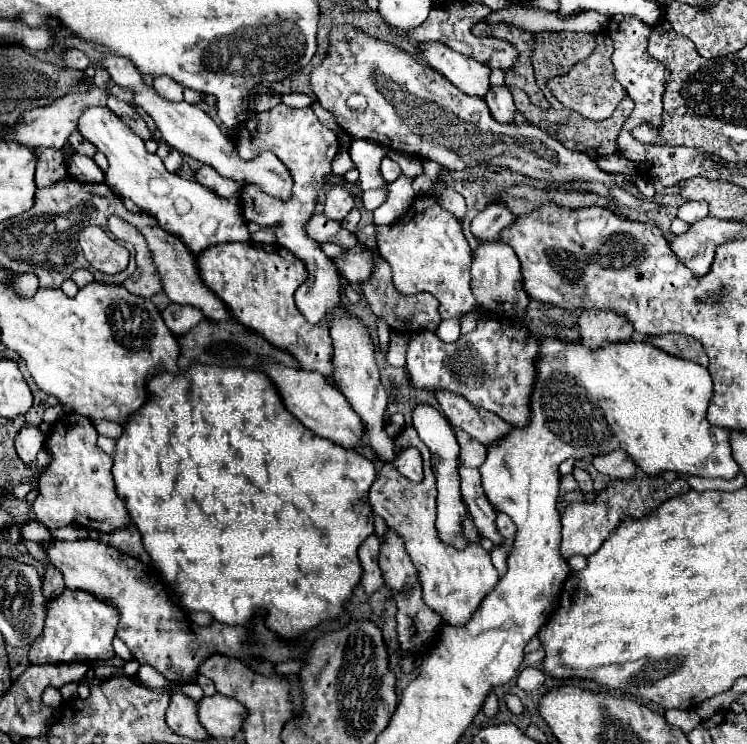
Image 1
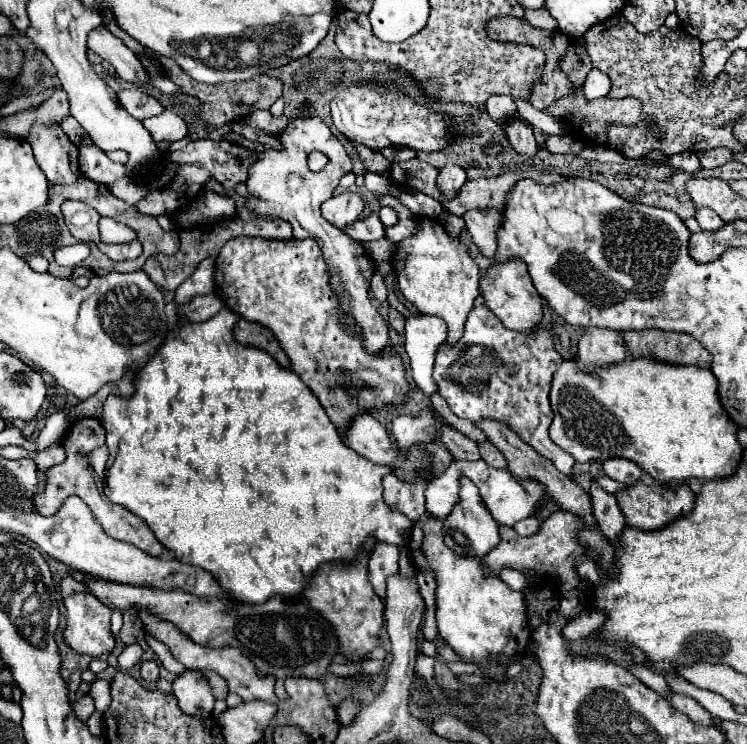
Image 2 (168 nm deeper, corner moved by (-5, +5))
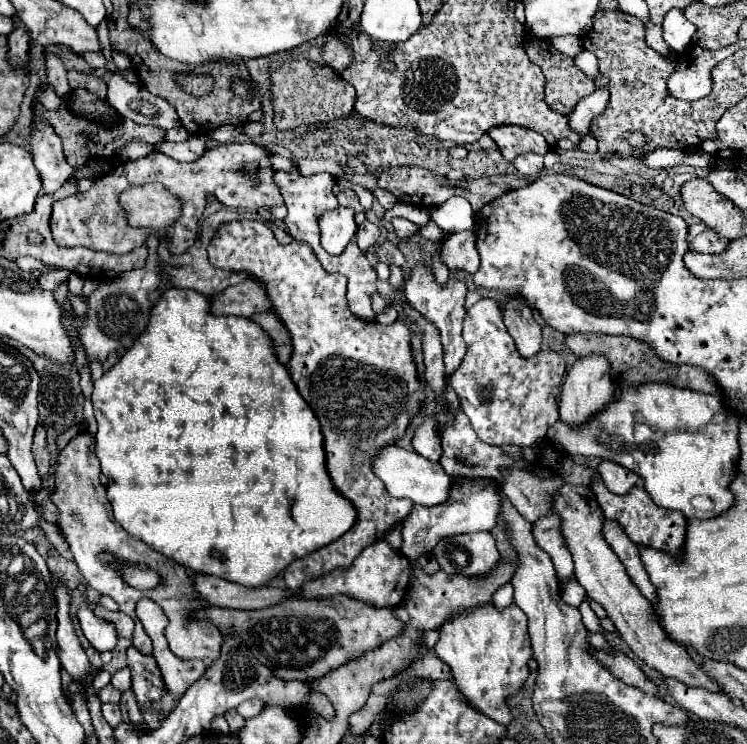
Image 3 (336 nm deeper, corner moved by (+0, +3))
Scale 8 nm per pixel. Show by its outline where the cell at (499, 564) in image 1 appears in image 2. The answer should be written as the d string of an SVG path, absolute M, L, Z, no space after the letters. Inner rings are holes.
M512 569L500 571L500 579L504 579L504 581L508 583L508 587L512 587L512 589L516 589L516 591L522 591L524 585L526 585L524 575L520 575L520 571L512 571Z

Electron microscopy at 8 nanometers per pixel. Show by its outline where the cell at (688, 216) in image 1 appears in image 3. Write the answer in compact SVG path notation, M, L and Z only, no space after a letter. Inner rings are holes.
M705 229L701 235L697 235L693 239L691 249L697 251L697 253L715 255L715 253L723 253L723 249L727 249L727 243L721 241L713 229Z

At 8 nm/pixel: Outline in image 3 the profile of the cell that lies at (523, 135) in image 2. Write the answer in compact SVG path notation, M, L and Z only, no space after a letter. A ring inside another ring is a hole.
M525 153L513 161L515 169L525 177L535 177L543 171L543 157L535 153Z

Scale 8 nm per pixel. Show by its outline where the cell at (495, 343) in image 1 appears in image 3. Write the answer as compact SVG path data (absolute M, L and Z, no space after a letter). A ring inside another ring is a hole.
M481 299L477 301L465 317L463 323L465 329L465 343L467 343L467 355L463 359L463 365L449 377L451 389L461 399L461 407L465 415L471 421L473 431L479 435L483 443L489 445L517 445L517 447L531 447L537 441L541 441L547 435L547 429L559 419L557 409L557 397L559 397L559 385L563 383L565 373L565 361L555 351L539 351L531 359L523 359L519 351L515 349L515 343L511 335L507 333L507 327L503 323L503 311L497 301L493 299Z

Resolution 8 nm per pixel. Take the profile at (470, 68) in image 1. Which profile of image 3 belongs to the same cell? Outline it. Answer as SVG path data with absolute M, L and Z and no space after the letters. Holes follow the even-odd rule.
M507 125L507 127L493 127L489 131L491 139L497 143L501 155L507 159L507 161L513 161L515 157L523 155L523 153L539 153L539 155L545 155L549 151L547 147L547 141L531 131L531 129L523 129L523 127L517 127L517 125Z

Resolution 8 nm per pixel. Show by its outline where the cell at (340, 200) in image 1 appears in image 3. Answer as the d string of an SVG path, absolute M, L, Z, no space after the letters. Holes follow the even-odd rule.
M339 207L335 211L323 213L319 219L319 227L321 227L321 247L331 255L343 253L343 249L353 241L357 231L353 209Z

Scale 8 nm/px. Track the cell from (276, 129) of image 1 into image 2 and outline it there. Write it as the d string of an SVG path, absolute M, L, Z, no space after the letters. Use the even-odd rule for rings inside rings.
M294 115L276 139L282 143L282 149L272 149L266 145L264 153L260 153L249 168L246 185L251 196L246 198L245 206L258 217L270 215L288 219L294 229L294 239L316 239L324 253L324 261L330 267L330 287L338 299L340 315L352 319L352 325L342 323L342 327L360 329L358 337L362 347L366 347L368 353L380 353L388 343L388 325L378 315L370 299L374 263L358 241L344 235L338 227L332 227L332 223L328 223L320 213L320 205L334 195L340 179L352 171L352 161L346 147L318 115ZM312 151L320 151L328 157L326 167L318 173L308 169L308 155Z

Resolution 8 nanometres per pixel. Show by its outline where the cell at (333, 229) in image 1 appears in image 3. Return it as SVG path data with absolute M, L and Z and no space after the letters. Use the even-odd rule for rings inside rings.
M365 221L363 225L359 225L357 229L357 235L355 235L355 243L359 245L359 249L363 253L367 253L379 239L379 227L371 221Z

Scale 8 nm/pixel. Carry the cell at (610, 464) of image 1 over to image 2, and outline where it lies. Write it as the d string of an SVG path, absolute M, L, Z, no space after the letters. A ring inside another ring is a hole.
M614 457L614 459L604 461L604 471L608 477L612 477L624 485L636 483L642 475L642 469L636 463L632 463L630 459L622 459L622 457Z

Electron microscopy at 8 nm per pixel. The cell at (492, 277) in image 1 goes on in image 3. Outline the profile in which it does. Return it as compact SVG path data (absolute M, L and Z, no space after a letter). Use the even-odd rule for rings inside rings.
M511 297L503 307L503 317L521 357L533 357L541 349L541 327L533 319L529 305L519 297Z

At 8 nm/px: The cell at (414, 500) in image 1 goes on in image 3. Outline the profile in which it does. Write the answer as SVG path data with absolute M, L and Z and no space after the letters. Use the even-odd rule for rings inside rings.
M483 605L473 613L455 617L439 631L441 637L435 645L435 653L451 667L461 695L479 713L491 717L501 725L509 725L513 721L513 715L505 699L521 691L529 677L527 661L533 657L531 641L527 637L525 613L517 605L509 605L503 611L495 609L493 605Z

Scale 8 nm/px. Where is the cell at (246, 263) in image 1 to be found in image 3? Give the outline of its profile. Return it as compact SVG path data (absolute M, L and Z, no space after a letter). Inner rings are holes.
M251 219L223 223L213 235L207 251L211 265L227 271L249 273L267 285L267 293L273 301L273 307L293 339L293 355L289 361L291 379L321 423L329 477L333 481L335 491L347 497L357 511L355 525L343 537L303 559L295 559L285 569L285 583L291 591L295 591L301 587L301 583L311 581L323 573L331 573L335 567L349 567L367 545L385 539L387 533L395 525L399 525L413 509L413 501L389 497L383 483L375 477L375 473L371 473L371 457L375 457L375 449L383 449L383 445L401 439L411 419L419 413L419 409L425 403L425 393L417 379L417 367L411 351L411 331L409 327L405 327L403 321L397 321L393 325L381 325L377 321L363 321L355 317L349 311L345 299L347 277L339 273L327 273L317 261L315 253L301 241L291 241L289 245L277 243L273 231L265 223Z

